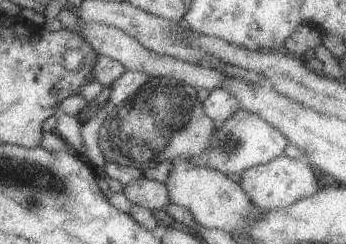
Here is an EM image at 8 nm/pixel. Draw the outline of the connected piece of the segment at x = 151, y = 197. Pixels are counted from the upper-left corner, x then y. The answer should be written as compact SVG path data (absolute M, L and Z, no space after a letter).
M139 177L133 179L124 187L125 196L133 205L139 205L150 211L163 209L171 202L168 197L165 182Z

